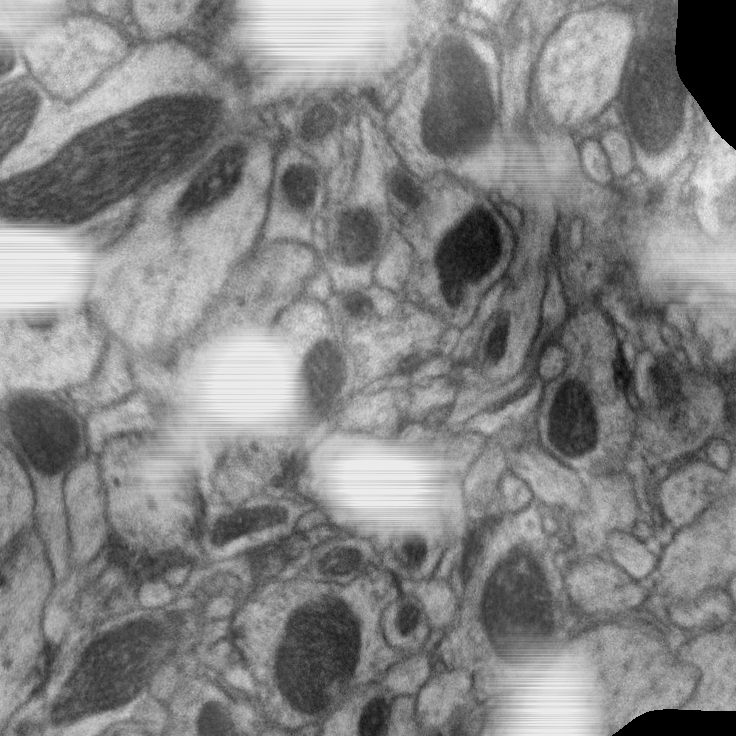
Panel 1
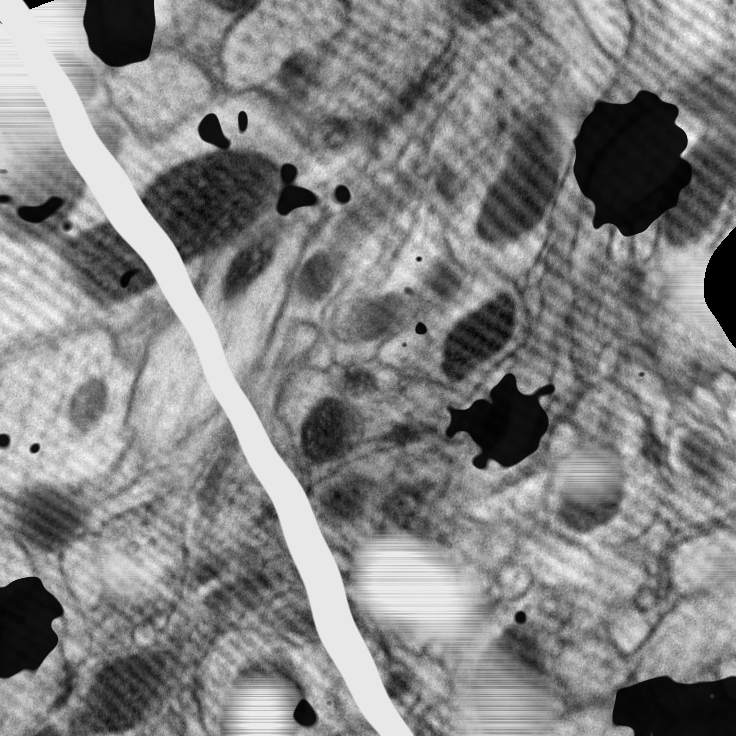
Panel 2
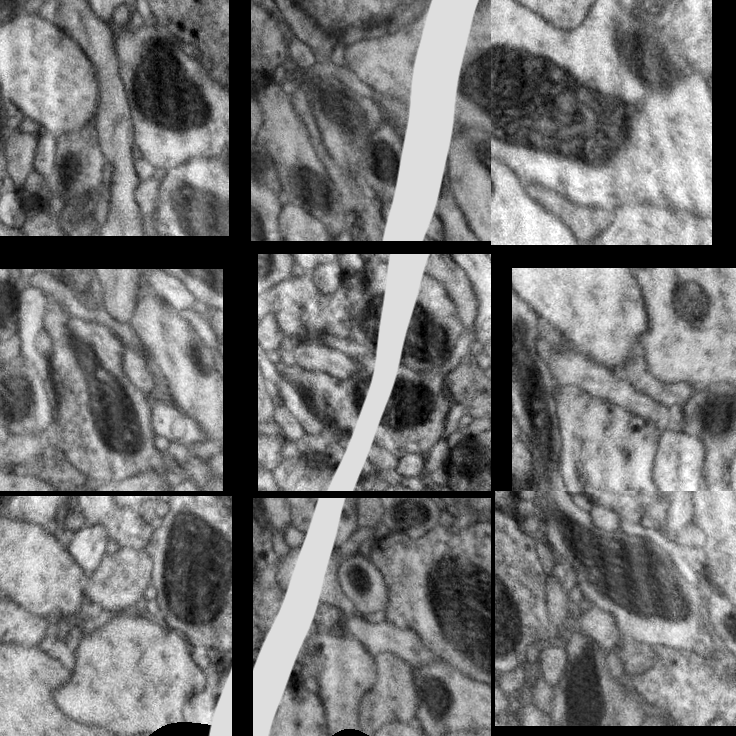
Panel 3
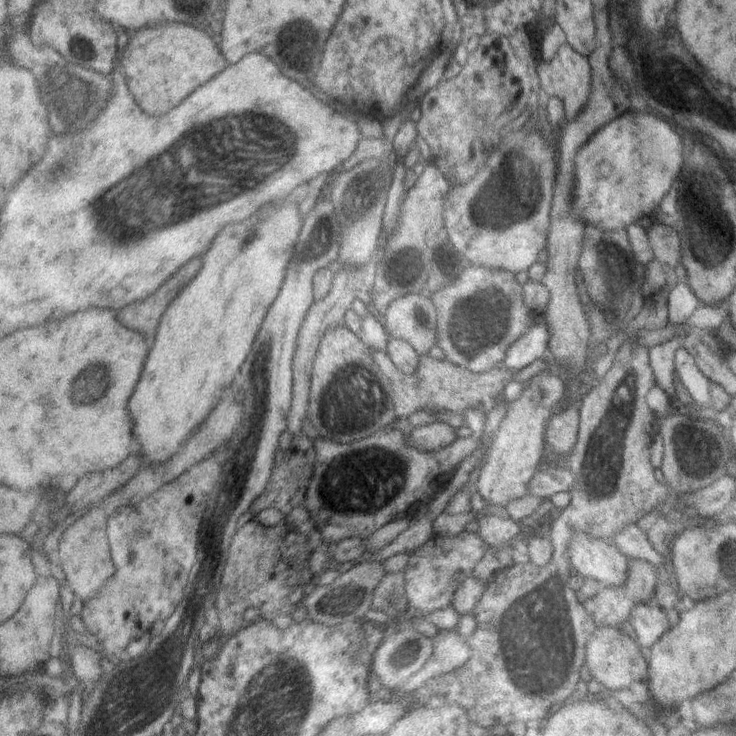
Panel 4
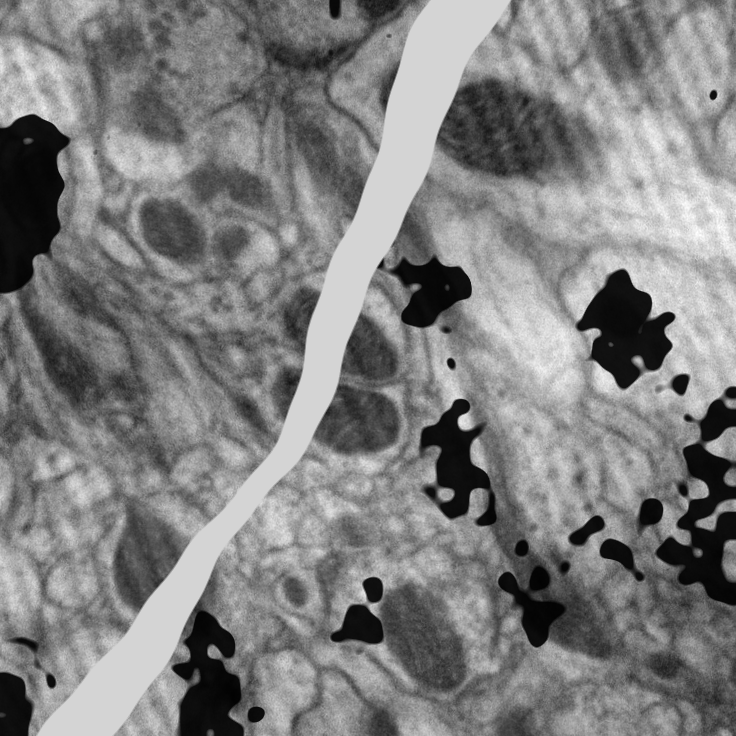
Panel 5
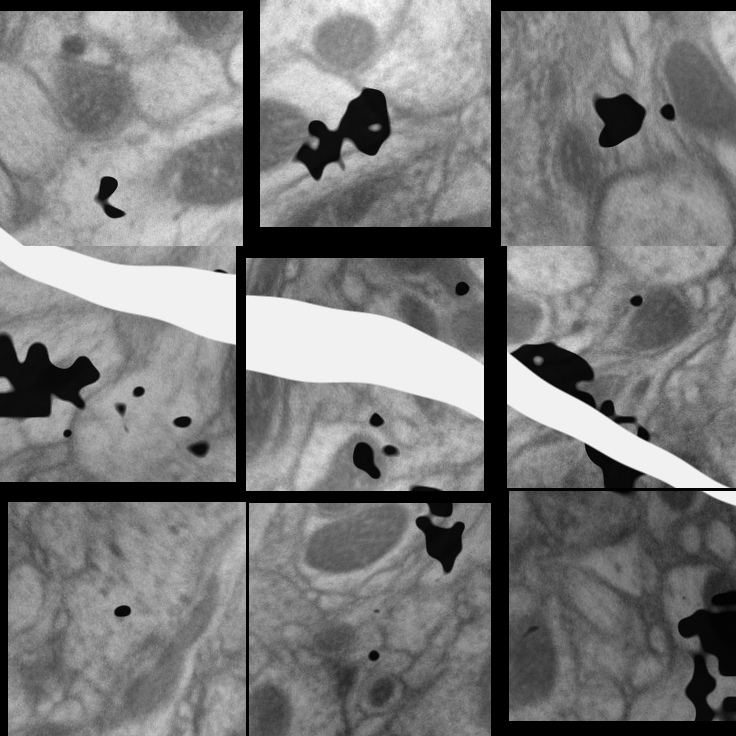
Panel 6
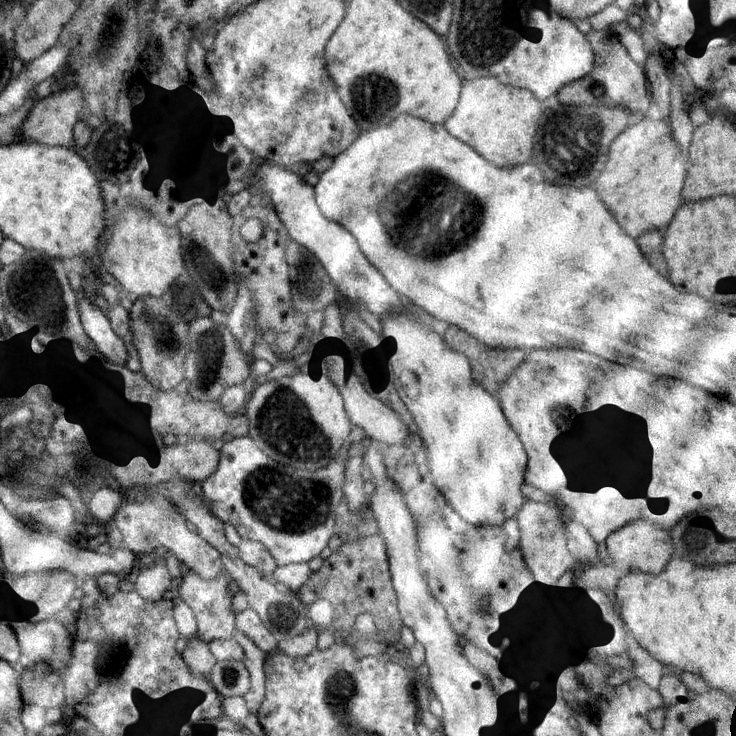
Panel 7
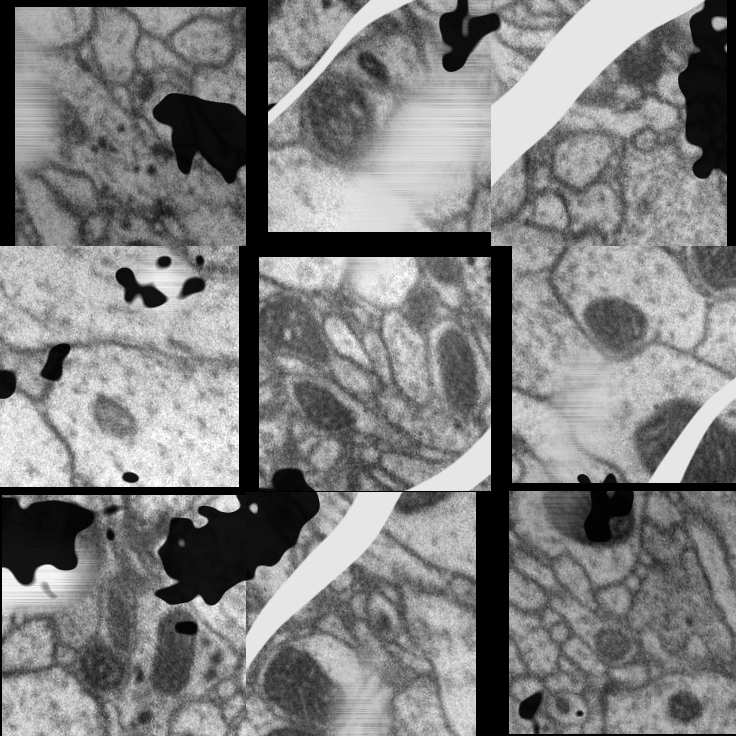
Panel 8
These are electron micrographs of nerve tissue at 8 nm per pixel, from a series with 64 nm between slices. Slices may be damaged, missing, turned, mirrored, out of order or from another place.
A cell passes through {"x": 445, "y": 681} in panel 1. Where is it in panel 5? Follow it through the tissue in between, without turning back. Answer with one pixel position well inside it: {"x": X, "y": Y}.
{"x": 283, "y": 683}

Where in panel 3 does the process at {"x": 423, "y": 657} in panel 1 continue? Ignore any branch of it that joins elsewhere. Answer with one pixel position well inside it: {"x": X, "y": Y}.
{"x": 380, "y": 638}

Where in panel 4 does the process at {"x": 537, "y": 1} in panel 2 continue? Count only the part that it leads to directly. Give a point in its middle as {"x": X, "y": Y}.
{"x": 570, "y": 76}

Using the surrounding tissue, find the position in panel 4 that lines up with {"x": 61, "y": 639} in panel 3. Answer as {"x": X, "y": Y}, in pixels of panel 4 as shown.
{"x": 672, "y": 716}

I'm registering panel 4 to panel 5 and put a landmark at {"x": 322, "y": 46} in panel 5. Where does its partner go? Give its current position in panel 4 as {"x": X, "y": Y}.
{"x": 365, "y": 101}

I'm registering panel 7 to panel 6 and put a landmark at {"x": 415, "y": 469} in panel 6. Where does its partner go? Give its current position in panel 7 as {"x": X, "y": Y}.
{"x": 230, "y": 433}

